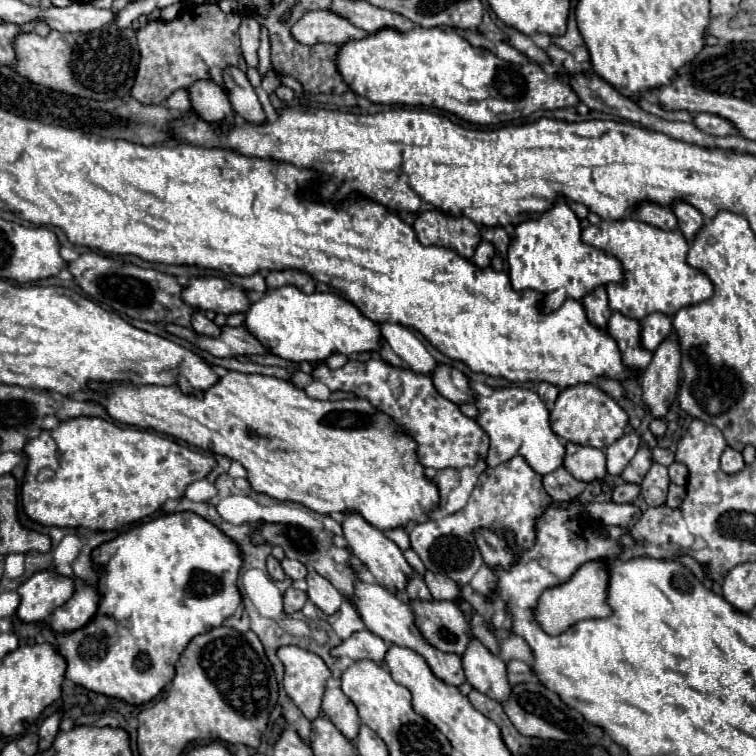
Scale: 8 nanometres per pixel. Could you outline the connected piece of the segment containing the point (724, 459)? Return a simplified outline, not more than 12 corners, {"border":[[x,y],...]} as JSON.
{"border":[[725,448],[721,470],[737,474],[745,468],[743,456]]}

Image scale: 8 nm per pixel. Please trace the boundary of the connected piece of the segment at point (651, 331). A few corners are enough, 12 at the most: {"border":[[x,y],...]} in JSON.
{"border":[[649,314],[641,322],[641,344],[655,350],[673,334],[671,318]]}

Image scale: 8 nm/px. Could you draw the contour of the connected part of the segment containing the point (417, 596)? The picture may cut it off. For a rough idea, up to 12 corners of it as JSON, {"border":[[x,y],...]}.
{"border":[[417,574],[405,592],[409,600],[431,600],[427,584]]}

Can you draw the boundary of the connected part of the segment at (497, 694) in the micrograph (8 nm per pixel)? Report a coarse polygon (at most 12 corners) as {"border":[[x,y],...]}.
{"border":[[479,640],[461,660],[467,682],[497,702],[509,700],[507,666]]}

